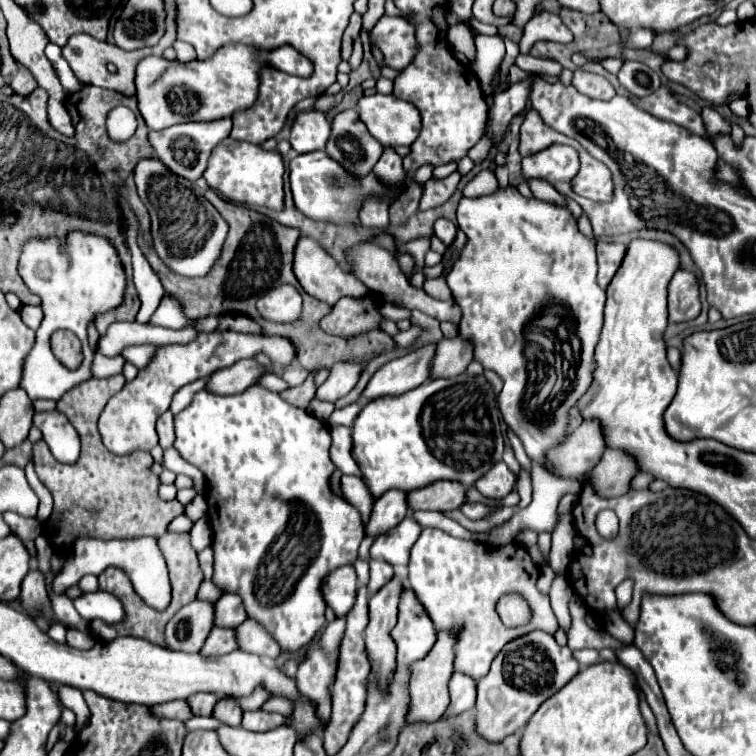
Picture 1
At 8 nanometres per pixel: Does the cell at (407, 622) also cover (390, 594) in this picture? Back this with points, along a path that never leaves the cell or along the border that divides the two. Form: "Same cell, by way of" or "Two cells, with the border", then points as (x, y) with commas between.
Two cells, with the border (398, 666), (396, 662), (396, 645), (390, 636), (390, 632), (398, 623), (400, 598), (405, 589), (408, 588)

